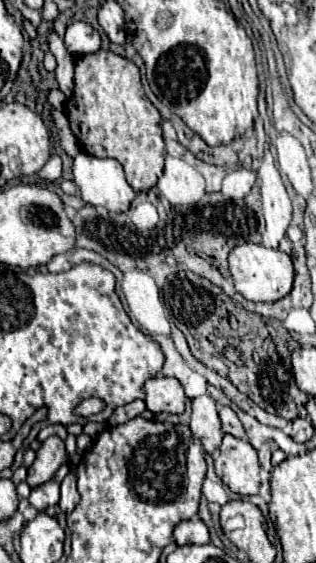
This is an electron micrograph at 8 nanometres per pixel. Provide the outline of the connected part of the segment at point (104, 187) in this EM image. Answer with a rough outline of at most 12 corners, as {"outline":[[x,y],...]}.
{"outline":[[78,153],[72,173],[84,203],[126,213],[136,191],[116,159]]}

